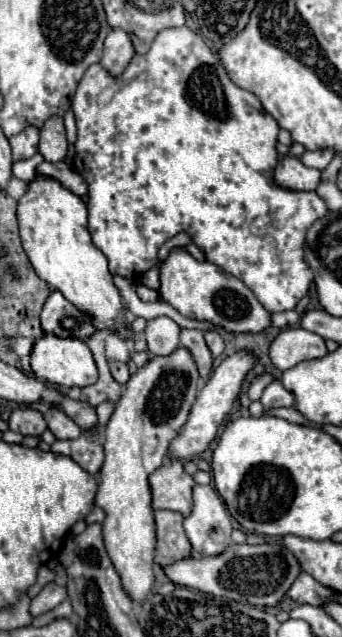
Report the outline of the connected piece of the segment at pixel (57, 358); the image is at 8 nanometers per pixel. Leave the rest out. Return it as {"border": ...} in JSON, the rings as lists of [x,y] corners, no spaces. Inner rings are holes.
{"border":[[[42,335],[30,353],[30,367],[36,373],[38,379],[44,379],[48,383],[56,383],[60,387],[86,387],[96,383],[98,379],[98,371],[94,365],[94,357],[92,351],[88,349],[88,345],[80,339],[64,339],[64,337],[56,337],[56,335]]]}

